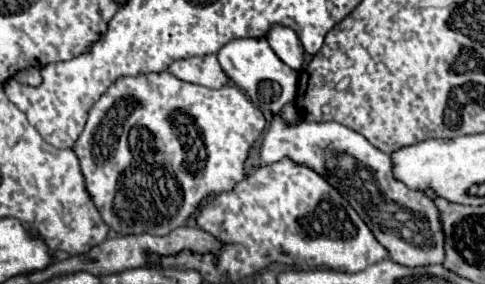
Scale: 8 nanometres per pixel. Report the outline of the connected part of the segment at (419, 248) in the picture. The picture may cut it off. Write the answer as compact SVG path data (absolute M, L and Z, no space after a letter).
M274 116L272 126L260 144L260 160L272 164L284 156L316 170L330 182L360 214L394 262L408 268L444 262L444 230L436 204L424 192L408 190L404 182L396 182L390 154L372 146L362 134L356 134L338 122L300 120L298 124L284 124L284 120Z

